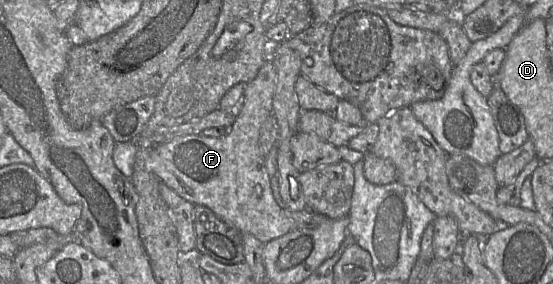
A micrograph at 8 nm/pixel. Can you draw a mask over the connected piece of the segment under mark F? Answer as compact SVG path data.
M269 58L257 76L246 83L237 117L226 136L179 136L155 146L148 154L150 170L178 195L194 205L208 207L225 223L242 234L255 236L264 244L294 230L274 199L266 160L259 145L261 126L273 113L276 81L277 71Z

